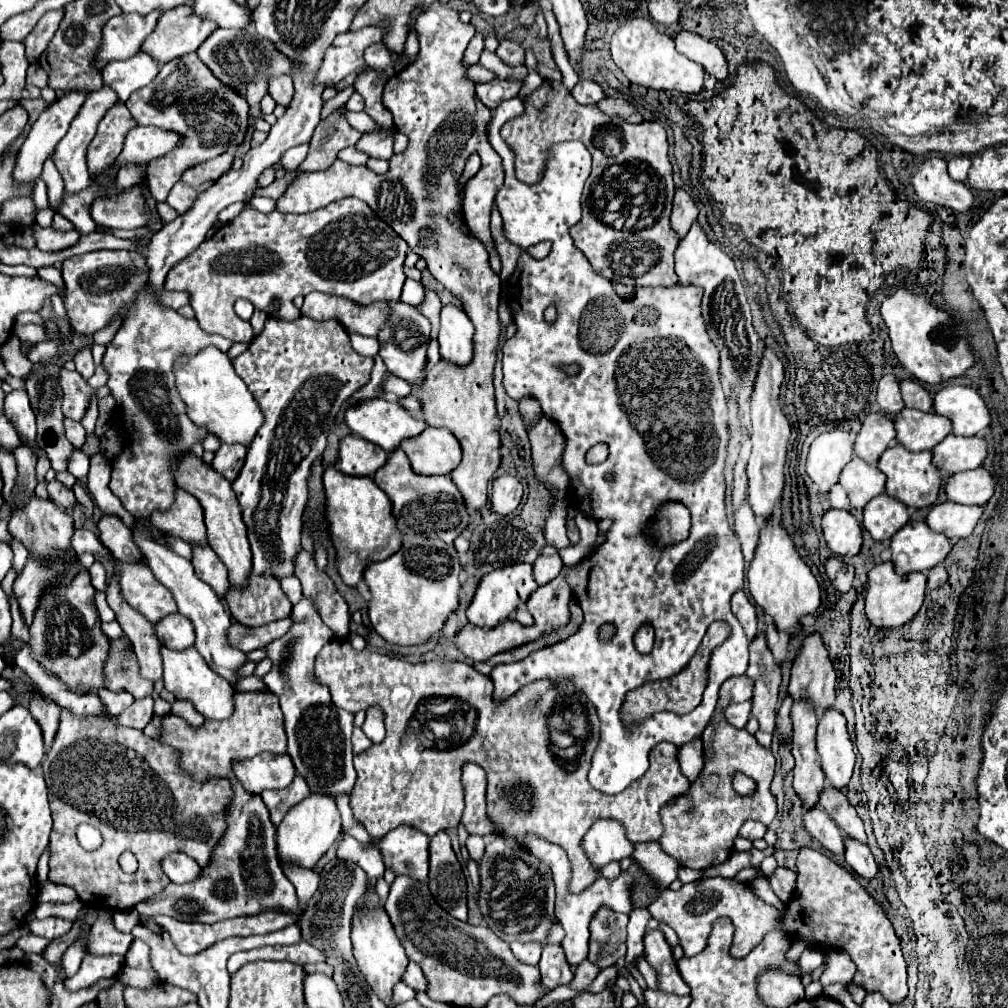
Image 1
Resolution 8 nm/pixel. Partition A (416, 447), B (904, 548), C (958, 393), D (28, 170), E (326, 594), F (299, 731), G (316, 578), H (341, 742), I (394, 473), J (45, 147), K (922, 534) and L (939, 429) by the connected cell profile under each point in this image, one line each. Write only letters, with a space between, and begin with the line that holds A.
A
B K
C
D J
E G
F H
I
L

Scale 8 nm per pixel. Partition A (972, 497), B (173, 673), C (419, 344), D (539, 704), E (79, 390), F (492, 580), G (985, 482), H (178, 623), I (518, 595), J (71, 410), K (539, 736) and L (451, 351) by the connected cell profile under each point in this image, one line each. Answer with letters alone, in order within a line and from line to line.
A G
B
C
D K
E J
F I
H
L

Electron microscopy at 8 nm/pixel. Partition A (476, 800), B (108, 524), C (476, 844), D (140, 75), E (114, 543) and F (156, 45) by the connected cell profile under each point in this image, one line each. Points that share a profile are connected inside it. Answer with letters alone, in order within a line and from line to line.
A
B E
C
D
F

